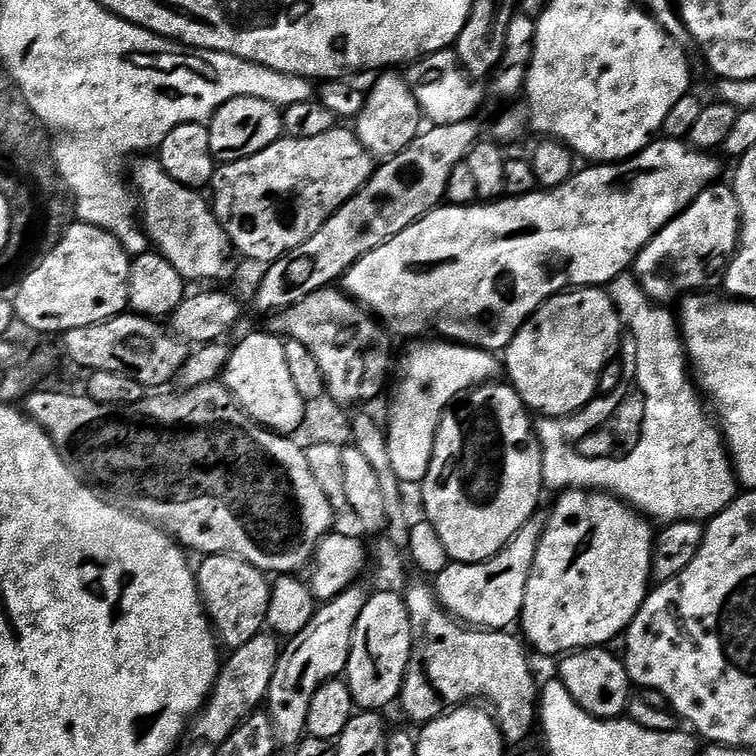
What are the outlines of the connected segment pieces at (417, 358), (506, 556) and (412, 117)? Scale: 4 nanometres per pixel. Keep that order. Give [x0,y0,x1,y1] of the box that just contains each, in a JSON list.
[[385,338,502,486],[434,515,546,630],[354,70,422,162]]

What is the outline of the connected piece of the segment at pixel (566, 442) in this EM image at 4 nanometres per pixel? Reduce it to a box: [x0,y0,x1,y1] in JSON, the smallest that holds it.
[535,275,738,525]

